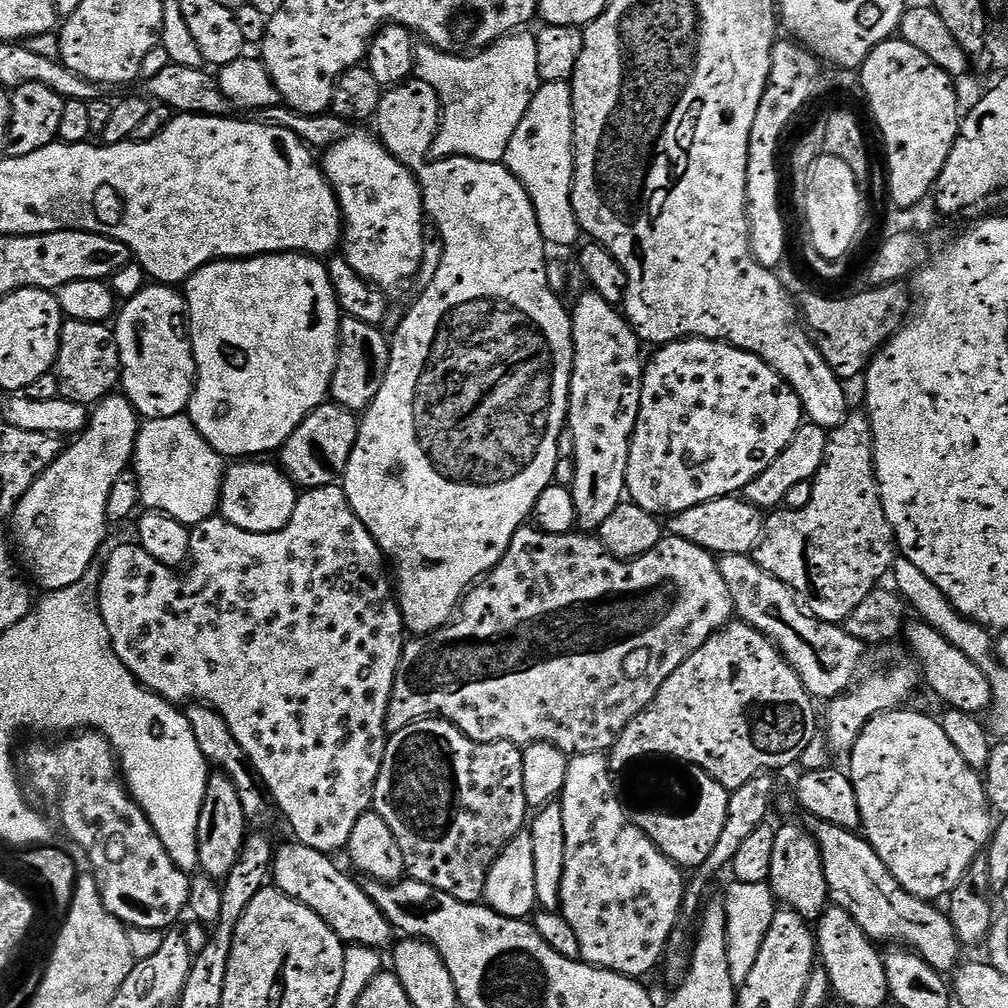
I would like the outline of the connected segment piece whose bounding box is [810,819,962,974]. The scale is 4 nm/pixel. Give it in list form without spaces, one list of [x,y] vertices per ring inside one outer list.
[[[813,819],[811,823],[812,837],[818,842],[822,854],[831,903],[835,907],[846,910],[846,914],[850,914],[850,918],[854,918],[854,922],[858,922],[858,926],[862,926],[864,933],[873,942],[879,942],[881,945],[888,943],[891,945],[895,942],[897,945],[917,952],[939,972],[951,973],[961,963],[962,945],[947,911],[935,903],[907,892],[894,878],[894,874],[890,874],[890,870],[886,870],[886,862],[882,862],[882,858],[878,858],[878,854],[869,846],[863,835],[857,834],[851,828],[827,824],[824,820]]]

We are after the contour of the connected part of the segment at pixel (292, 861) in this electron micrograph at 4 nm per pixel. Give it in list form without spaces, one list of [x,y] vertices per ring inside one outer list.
[[[299,842],[291,843],[292,844],[284,844],[281,848],[279,845],[279,847],[275,849],[270,873],[275,887],[279,888],[282,894],[286,894],[290,898],[302,902],[310,910],[314,910],[314,914],[318,914],[318,918],[322,918],[322,922],[329,924],[338,934],[338,938],[344,941],[345,945],[362,944],[365,948],[384,950],[384,947],[386,947],[385,949],[387,949],[389,945],[393,943],[393,926],[382,914],[382,910],[378,910],[376,903],[368,897],[363,883],[361,883],[359,879],[356,879],[357,881],[351,880],[351,878],[332,861],[335,859],[333,859],[329,853],[319,852]]]

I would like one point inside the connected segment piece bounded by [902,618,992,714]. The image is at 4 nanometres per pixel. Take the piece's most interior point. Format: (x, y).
(960, 684)

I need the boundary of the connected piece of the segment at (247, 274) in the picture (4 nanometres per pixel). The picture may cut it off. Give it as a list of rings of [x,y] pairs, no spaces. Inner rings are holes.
[[[271,252],[265,256],[247,256],[244,260],[211,260],[202,266],[182,285],[186,305],[186,327],[192,341],[196,359],[196,389],[186,415],[202,434],[207,444],[225,458],[264,458],[267,452],[275,453],[302,426],[302,422],[318,405],[329,399],[336,363],[340,357],[340,303],[336,301],[334,286],[328,277],[328,266],[323,259],[302,252]]]

